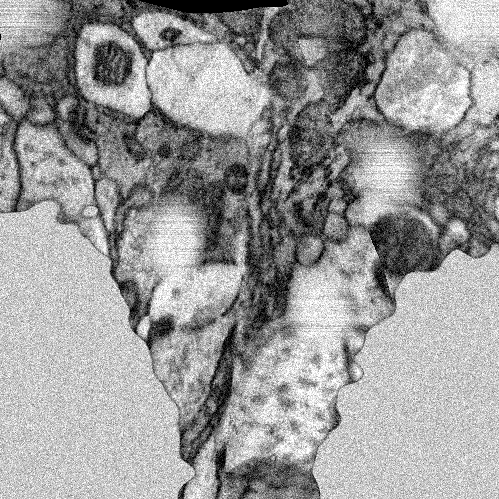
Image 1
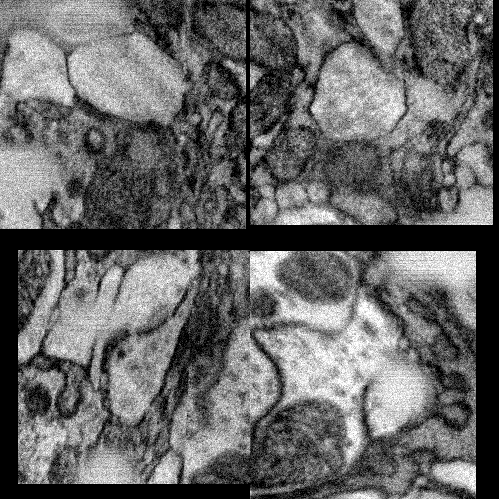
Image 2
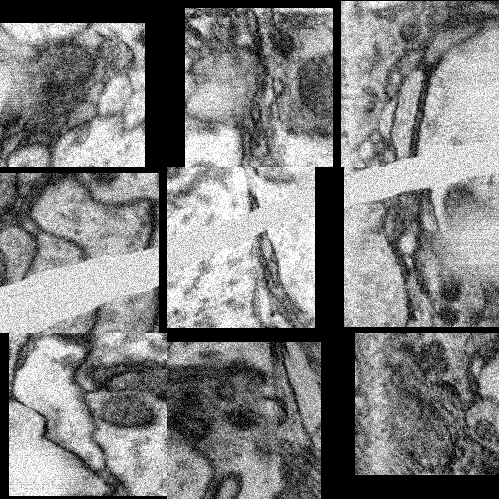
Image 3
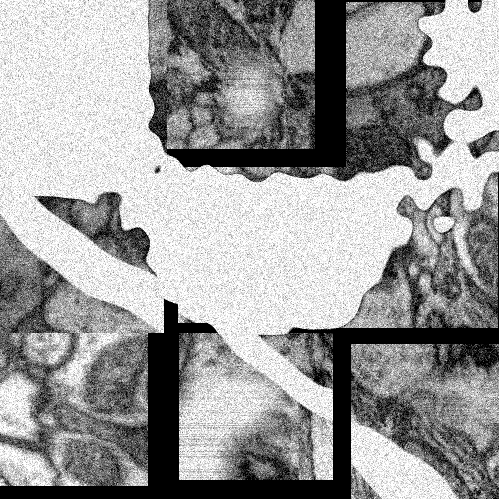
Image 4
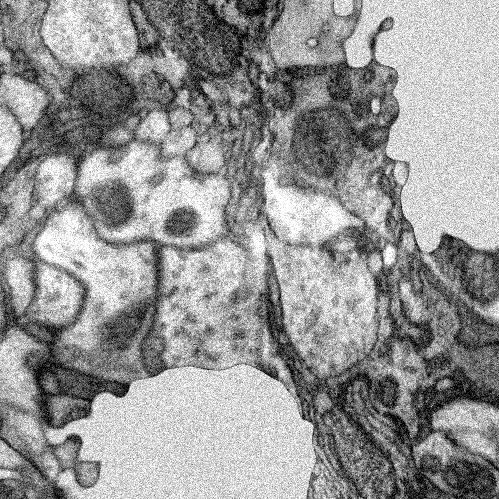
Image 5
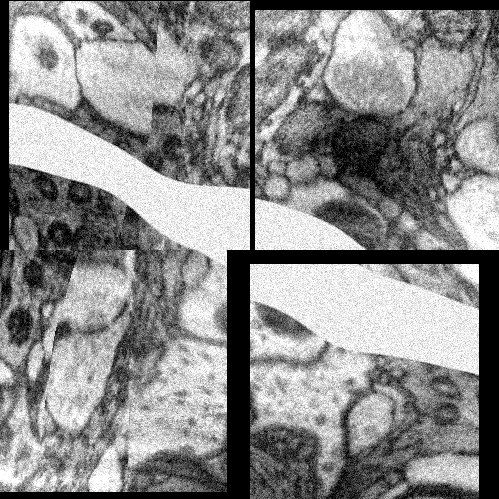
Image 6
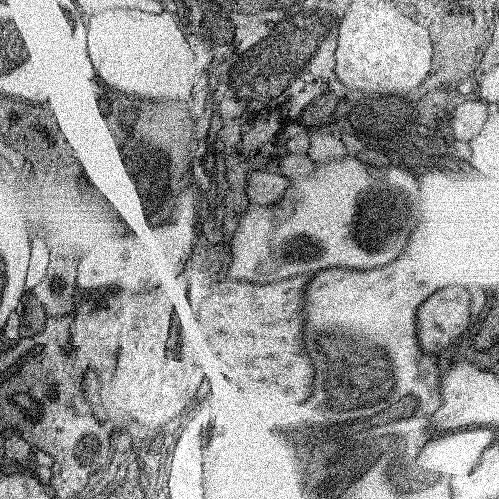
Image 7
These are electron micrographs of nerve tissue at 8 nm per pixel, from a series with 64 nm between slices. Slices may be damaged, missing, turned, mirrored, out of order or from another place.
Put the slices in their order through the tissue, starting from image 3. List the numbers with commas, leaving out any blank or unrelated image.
3, 5, 4, 7, 1, 6, 2

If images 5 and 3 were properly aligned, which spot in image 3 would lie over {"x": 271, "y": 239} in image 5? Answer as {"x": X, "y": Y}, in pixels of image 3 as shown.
{"x": 251, "y": 177}

